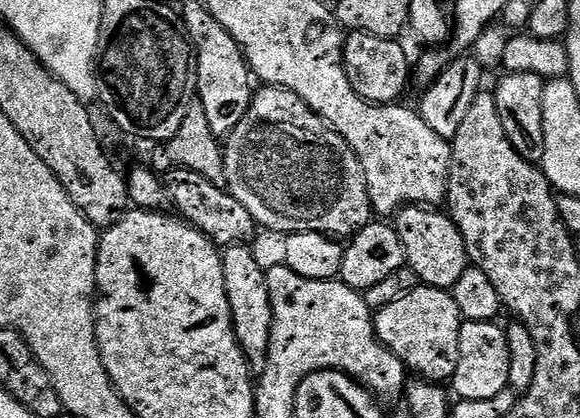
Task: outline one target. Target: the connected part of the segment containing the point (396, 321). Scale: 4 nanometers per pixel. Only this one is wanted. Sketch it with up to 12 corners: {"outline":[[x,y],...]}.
{"outline":[[416,287],[376,312],[379,341],[414,376],[452,380],[462,317]]}

